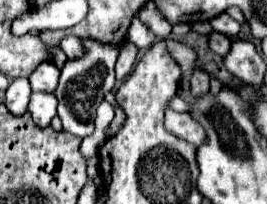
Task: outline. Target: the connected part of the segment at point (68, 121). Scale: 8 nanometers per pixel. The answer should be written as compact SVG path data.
M83 41L85 43L85 55L79 59L71 59L61 69L59 87L55 91L55 97L59 99L59 119L63 123L63 129L77 137L87 137L95 129L95 111L99 103L103 101L103 95L111 91L115 85L115 71L113 65L119 55L119 45L101 45L97 41Z

